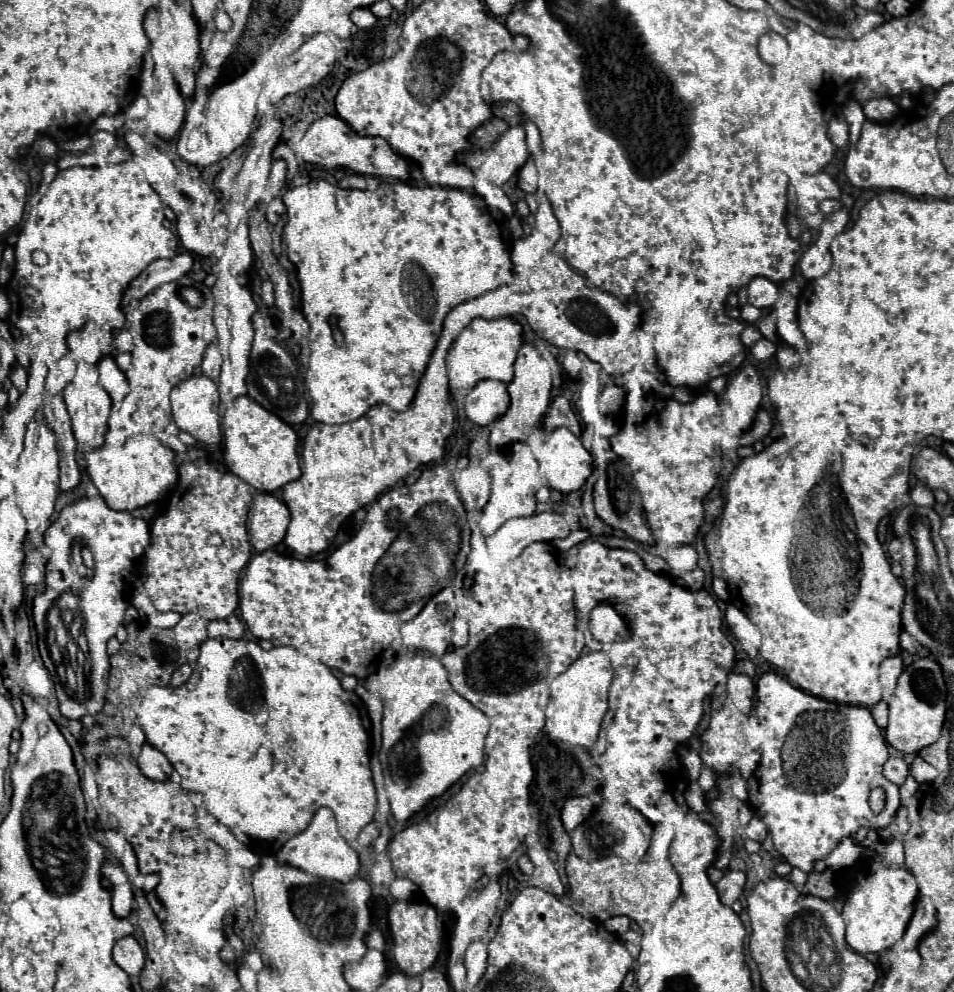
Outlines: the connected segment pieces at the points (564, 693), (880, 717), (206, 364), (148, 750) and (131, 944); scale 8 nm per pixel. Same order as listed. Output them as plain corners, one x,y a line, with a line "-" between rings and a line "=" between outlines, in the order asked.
588,651
576,657
566,671
552,677
550,693
552,693
552,703
556,705
556,713
546,723
548,733
560,741
570,741
572,745
590,747
596,741
598,725
606,711
612,675
614,671
610,665
610,657
602,651
=
882,699
882,701
878,701
874,707
870,707
872,709
872,715
874,715
874,719
876,719
876,723
878,723
878,727
886,727
886,721
888,721
888,705
886,705
886,701
=
210,343
204,351
204,357
202,357
202,363
200,363
204,375
212,377
212,379
218,379
218,373
220,373
220,367
222,367
222,355
216,347
216,343
=
148,741
142,745
138,761
140,761
142,773
150,779
166,779
172,773
172,765
166,759
166,755
158,751
154,745
150,745
=
124,937
124,939
116,941
112,959
128,975
138,975
142,965
144,965
144,951
142,951
142,947
138,945
138,941
134,937

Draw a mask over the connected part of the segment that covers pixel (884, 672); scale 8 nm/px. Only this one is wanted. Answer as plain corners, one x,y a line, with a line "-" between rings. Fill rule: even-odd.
900,653
888,655
886,659
882,659
882,663
880,663
880,683
882,683
882,689
884,689
886,701
896,687
896,679
898,679
900,671
902,671
902,655

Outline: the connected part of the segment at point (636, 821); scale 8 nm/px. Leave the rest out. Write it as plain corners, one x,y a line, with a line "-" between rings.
604,797
600,803
594,805
594,811
582,819
582,823
570,833
574,853
584,859
604,857
604,855
620,855
628,861
636,861
646,855
650,847
650,839
654,833
654,825
632,805
610,805

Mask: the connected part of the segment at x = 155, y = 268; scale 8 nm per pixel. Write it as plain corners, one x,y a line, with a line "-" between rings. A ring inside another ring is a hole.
186,251
176,253
174,259
154,259
154,263
150,263
146,271
138,275
138,279
130,281
130,287
126,287
126,291
122,293
120,305
130,305
132,301
144,299
150,291
154,291
162,283
176,281
178,277
188,273
190,267
192,267
192,259

